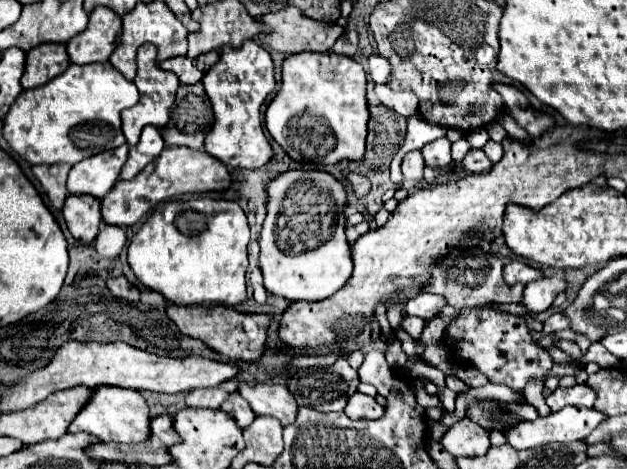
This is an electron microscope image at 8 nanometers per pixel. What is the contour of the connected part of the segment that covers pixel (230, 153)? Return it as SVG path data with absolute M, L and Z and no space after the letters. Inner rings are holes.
M245 41L239 49L223 47L219 61L205 73L203 87L213 105L213 127L205 137L203 149L217 157L227 167L259 169L271 157L271 145L261 129L261 107L267 95L275 89L273 61L267 49L255 41Z

